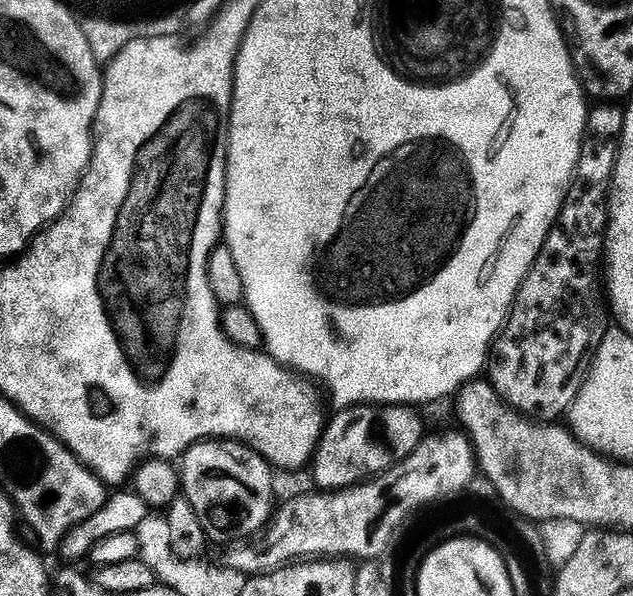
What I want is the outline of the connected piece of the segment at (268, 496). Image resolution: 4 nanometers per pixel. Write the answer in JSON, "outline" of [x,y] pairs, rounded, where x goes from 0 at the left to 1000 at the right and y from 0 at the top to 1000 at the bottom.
{"outline":[[[335,735],[297,752],[281,787],[286,831],[305,849],[316,879],[329,894],[346,893],[357,909],[409,896],[428,876],[438,851],[430,780],[409,758],[368,738]]]}

